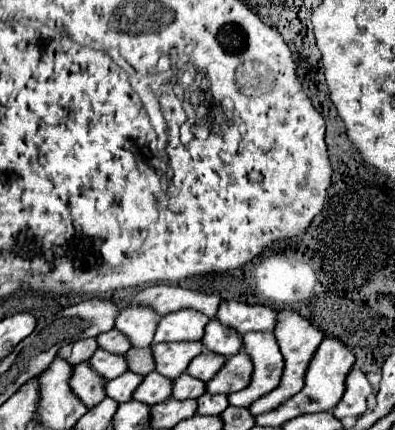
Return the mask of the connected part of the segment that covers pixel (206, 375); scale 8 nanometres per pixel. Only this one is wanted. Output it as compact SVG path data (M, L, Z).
M202 352L200 356L196 356L192 362L190 362L190 366L186 368L186 372L190 374L190 376L196 376L196 378L200 378L200 380L204 380L204 382L208 382L208 380L212 380L214 376L216 376L216 372L222 368L226 364L226 358L224 356L216 356L214 352Z

